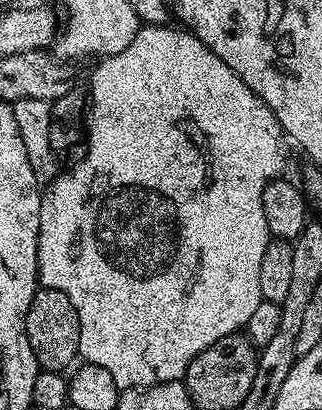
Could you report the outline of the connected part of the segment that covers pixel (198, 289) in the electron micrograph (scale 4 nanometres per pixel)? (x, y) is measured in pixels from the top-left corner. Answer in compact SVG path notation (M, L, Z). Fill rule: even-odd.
M168 24L141 26L138 34L134 34L134 42L130 42L130 46L126 46L126 50L122 50L122 54L103 57L102 64L104 64L104 68L98 69L96 75L92 78L93 82L96 83L96 93L93 91L90 96L90 131L86 136L88 156L82 157L80 164L73 166L72 172L61 171L56 179L43 189L40 197L40 229L38 230L39 287L64 291L67 297L73 300L74 310L80 315L81 324L79 355L89 364L102 366L102 370L108 371L110 378L114 378L114 382L122 390L126 388L149 388L162 382L183 380L190 362L194 362L194 358L198 358L198 354L202 354L202 350L214 346L214 342L218 342L222 338L239 333L247 325L250 314L254 314L254 309L264 299L260 267L262 266L262 254L266 254L266 246L270 243L270 233L266 222L266 210L262 210L262 190L266 190L268 183L277 179L283 173L280 171L284 168L285 141L282 139L282 129L278 121L276 121L276 115L264 105L262 98L258 98L252 93L250 86L246 86L246 82L242 82L242 78L238 78L238 74L234 74L234 70L225 68L224 63L218 60L212 52L209 52L208 46L202 43L201 40L197 40L196 35L191 30L185 30L180 26L172 27Z

